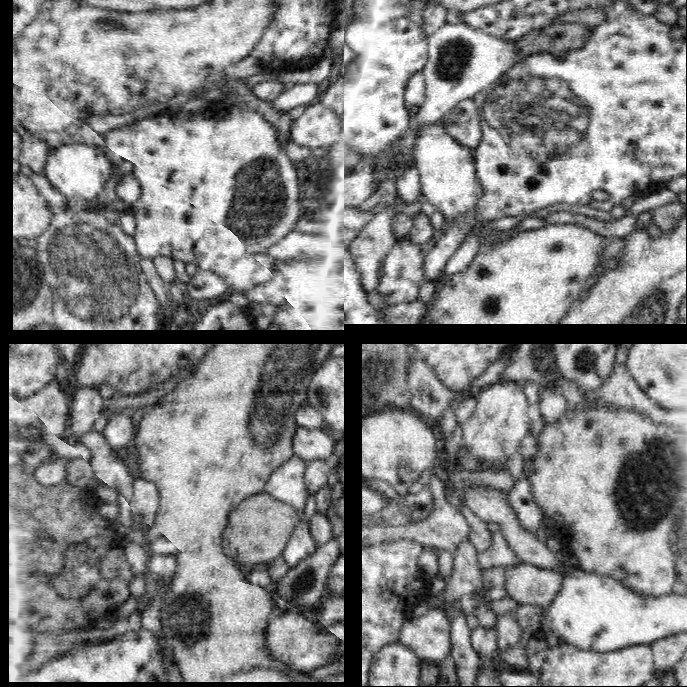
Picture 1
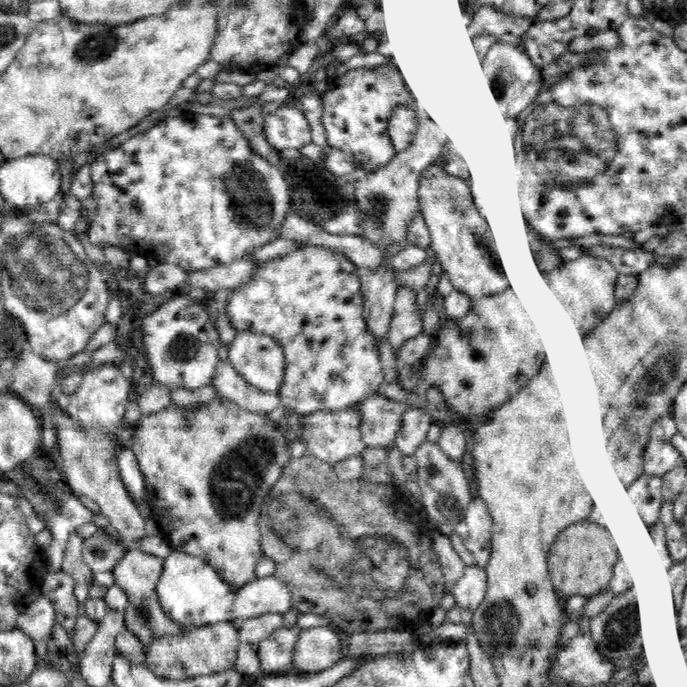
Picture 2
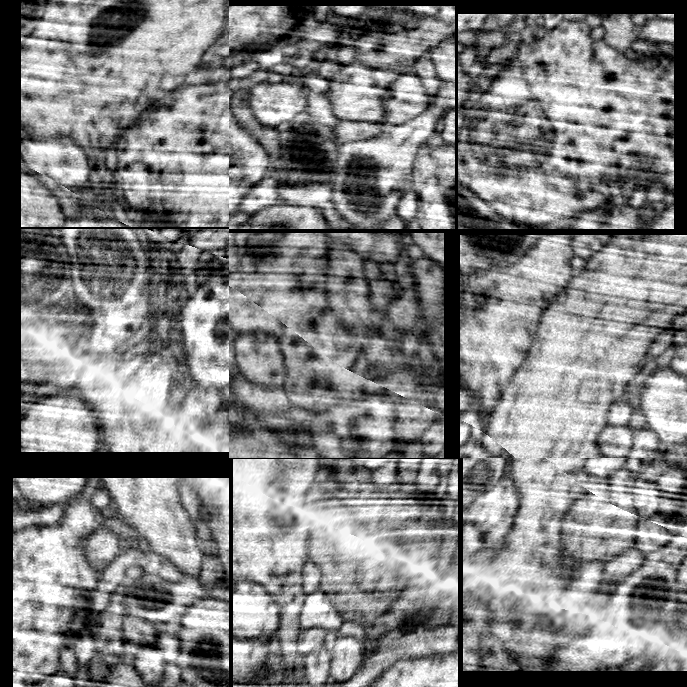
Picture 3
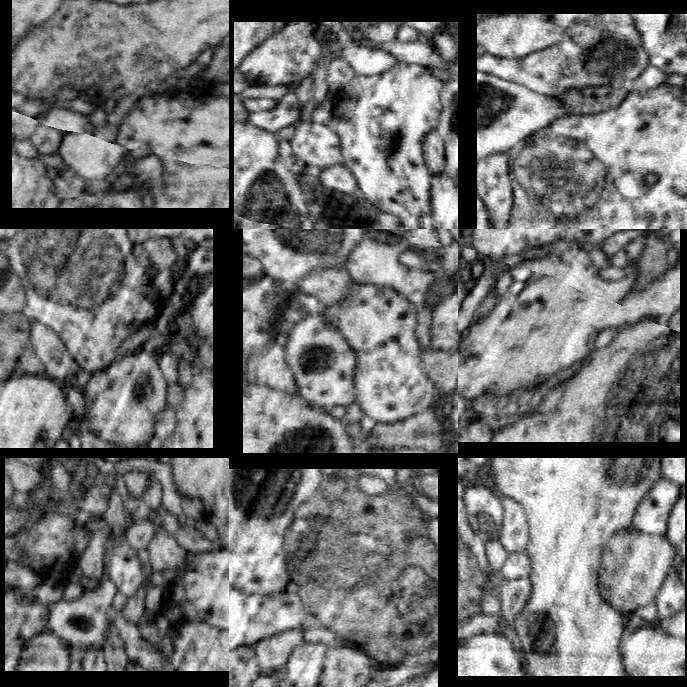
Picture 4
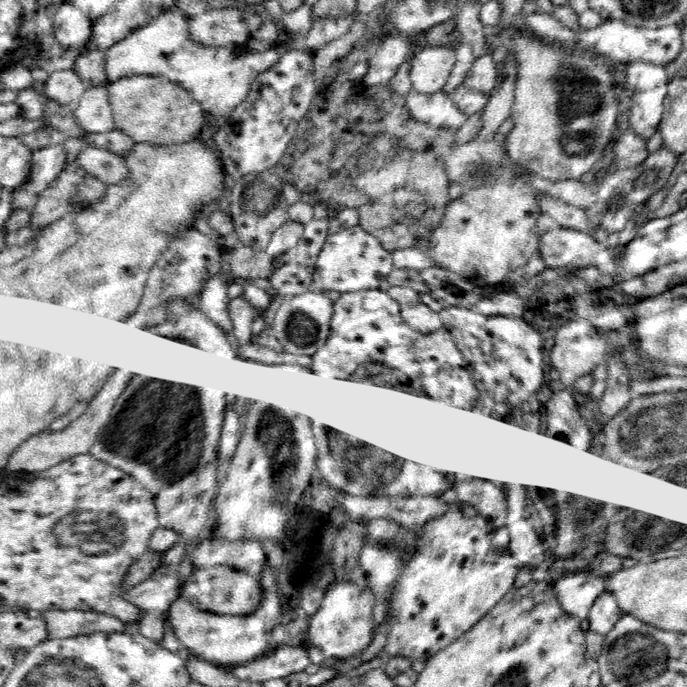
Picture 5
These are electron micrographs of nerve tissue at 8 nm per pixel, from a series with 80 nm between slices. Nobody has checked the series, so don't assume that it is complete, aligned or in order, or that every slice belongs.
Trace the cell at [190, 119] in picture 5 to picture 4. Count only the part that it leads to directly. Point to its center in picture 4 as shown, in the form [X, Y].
[632, 568]

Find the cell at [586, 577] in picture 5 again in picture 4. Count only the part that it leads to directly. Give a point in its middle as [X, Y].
[94, 148]

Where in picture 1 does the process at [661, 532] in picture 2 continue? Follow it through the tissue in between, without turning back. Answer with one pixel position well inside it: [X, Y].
[302, 545]

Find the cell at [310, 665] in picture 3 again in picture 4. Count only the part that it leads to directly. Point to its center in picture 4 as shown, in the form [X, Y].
[303, 671]

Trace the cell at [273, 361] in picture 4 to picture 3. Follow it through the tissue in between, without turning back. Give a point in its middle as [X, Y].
[254, 397]

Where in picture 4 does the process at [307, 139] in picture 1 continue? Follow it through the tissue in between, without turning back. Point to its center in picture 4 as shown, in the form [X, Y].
[315, 145]

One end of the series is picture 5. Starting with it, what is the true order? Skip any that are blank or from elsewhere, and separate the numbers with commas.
5, 3, 2, 1, 4

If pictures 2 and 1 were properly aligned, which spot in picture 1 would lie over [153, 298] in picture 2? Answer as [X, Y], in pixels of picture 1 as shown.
[191, 301]

